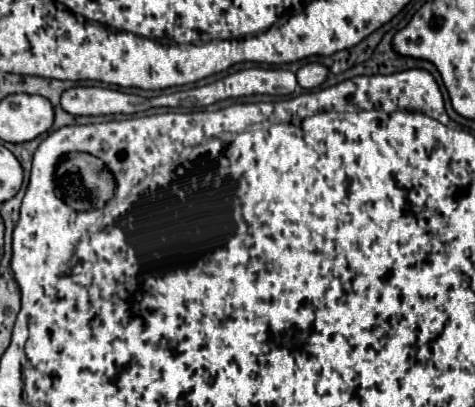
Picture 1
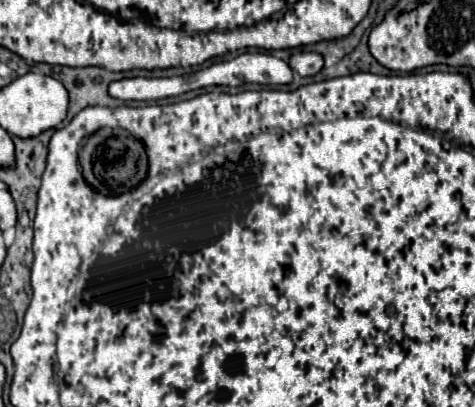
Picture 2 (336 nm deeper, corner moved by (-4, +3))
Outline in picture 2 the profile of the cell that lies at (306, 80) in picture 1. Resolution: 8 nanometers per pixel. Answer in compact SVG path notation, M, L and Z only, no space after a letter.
M296 52L290 56L288 60L290 68L296 70L300 76L314 76L320 72L320 68L324 66L324 60L320 54L316 52Z

